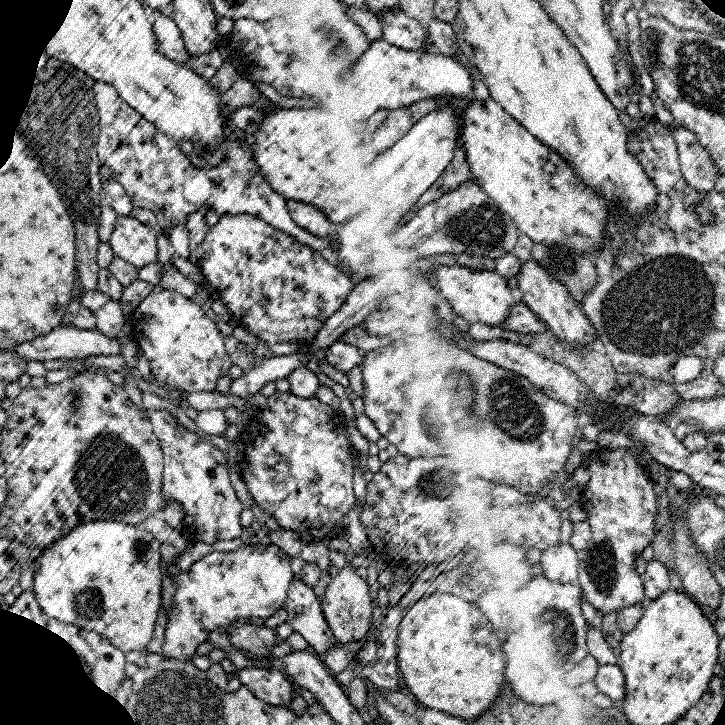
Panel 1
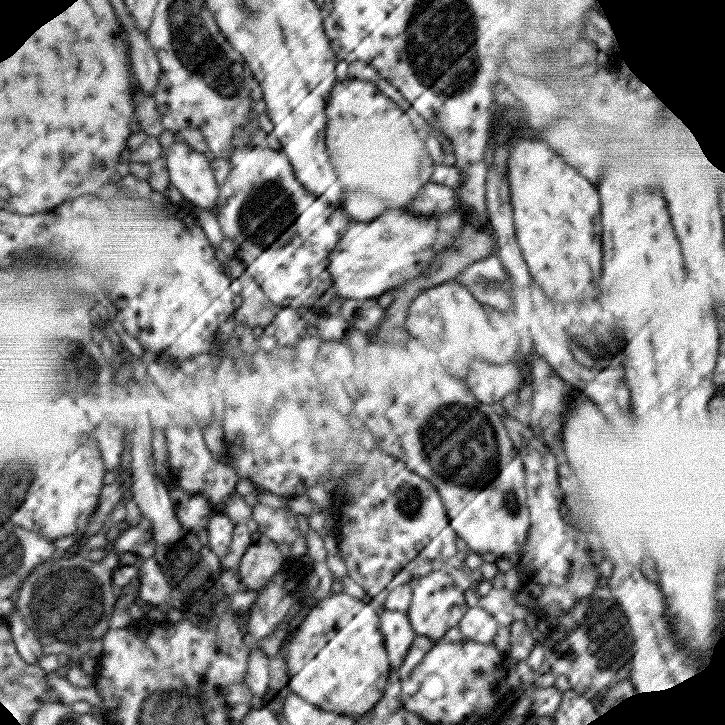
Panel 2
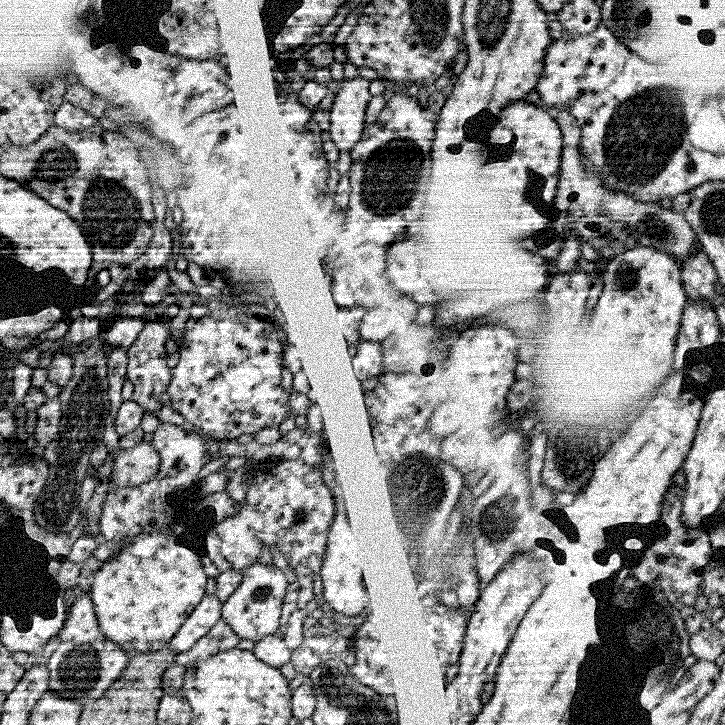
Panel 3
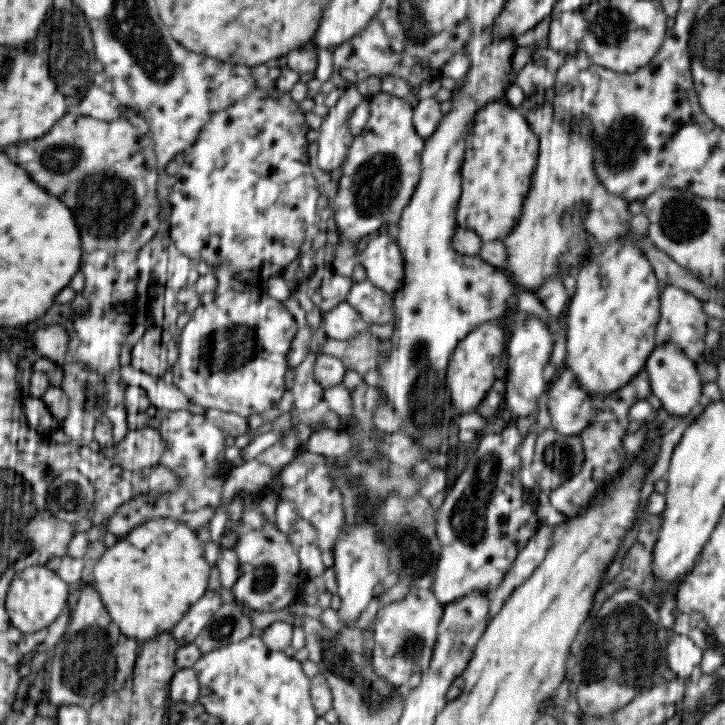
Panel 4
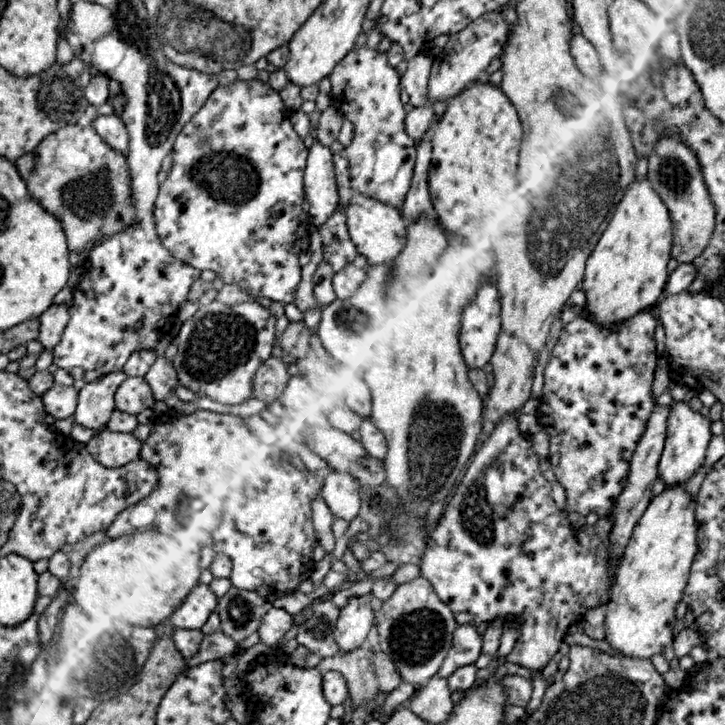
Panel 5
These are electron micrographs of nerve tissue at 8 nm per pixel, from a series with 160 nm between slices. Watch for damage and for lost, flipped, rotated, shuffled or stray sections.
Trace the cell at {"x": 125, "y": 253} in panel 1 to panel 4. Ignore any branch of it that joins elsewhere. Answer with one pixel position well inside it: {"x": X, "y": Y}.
{"x": 334, "y": 139}

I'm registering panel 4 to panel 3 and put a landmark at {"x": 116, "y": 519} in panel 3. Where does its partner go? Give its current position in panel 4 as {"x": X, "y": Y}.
{"x": 129, "y": 506}

